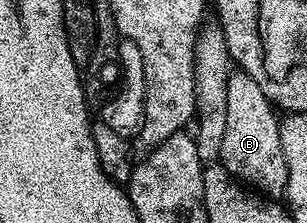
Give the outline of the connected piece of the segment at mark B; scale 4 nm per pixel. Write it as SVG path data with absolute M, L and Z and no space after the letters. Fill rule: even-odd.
M233 72L226 87L226 129L220 161L231 177L269 199L283 198L288 188L288 164L282 151L280 123L277 110L262 95L262 87L254 83L251 75Z

